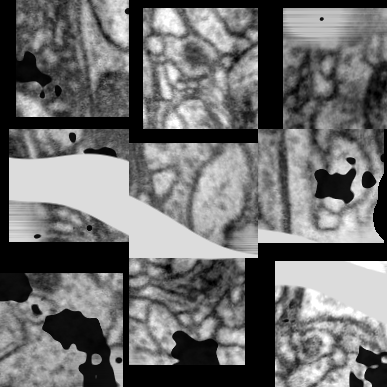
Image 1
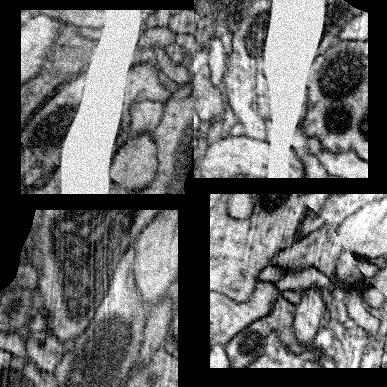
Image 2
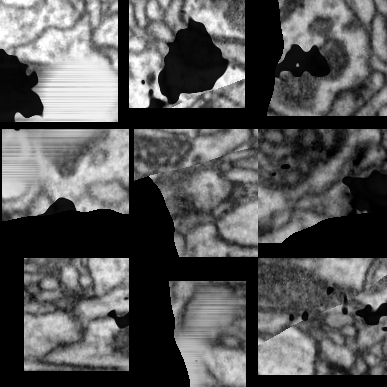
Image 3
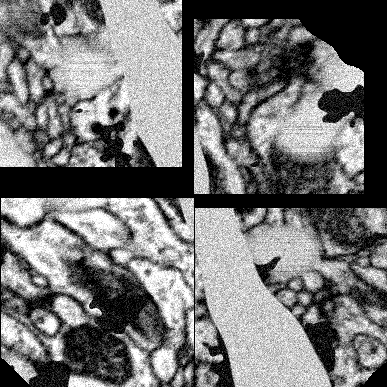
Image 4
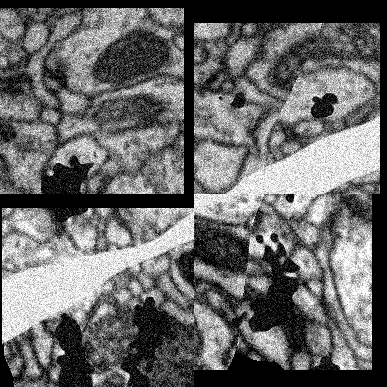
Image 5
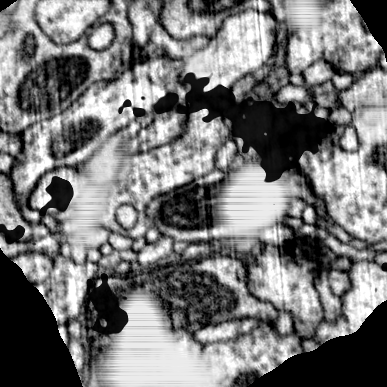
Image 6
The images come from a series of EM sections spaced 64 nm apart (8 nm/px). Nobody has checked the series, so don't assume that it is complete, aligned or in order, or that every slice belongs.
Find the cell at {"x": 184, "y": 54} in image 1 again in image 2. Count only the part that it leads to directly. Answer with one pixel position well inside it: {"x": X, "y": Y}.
{"x": 210, "y": 105}

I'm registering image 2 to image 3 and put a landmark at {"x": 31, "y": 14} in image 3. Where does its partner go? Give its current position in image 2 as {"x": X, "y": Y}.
{"x": 344, "y": 217}

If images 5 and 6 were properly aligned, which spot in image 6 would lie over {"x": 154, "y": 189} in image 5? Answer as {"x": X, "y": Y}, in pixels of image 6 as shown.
{"x": 135, "y": 182}

